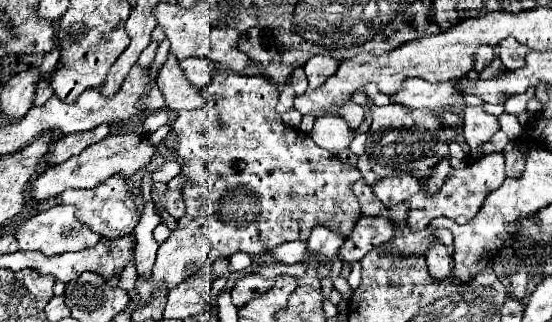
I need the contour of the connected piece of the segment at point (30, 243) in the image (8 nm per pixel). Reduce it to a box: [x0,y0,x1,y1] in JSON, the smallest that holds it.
[16,205,100,255]

